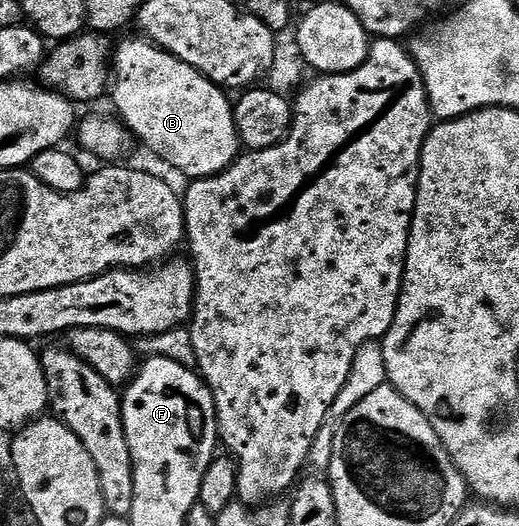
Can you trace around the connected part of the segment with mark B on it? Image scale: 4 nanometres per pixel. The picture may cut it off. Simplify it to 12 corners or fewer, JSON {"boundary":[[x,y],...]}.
{"boundary":[[144,37],[111,55],[120,122],[186,180],[243,151],[228,94]]}

